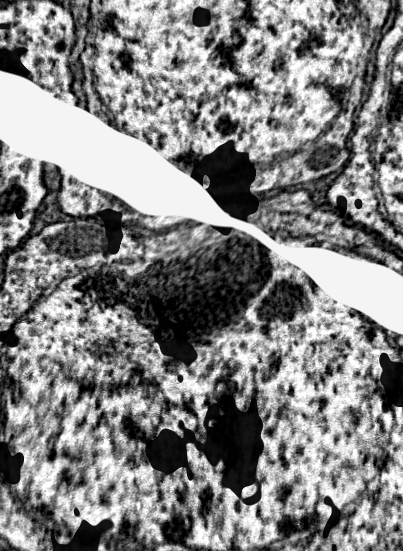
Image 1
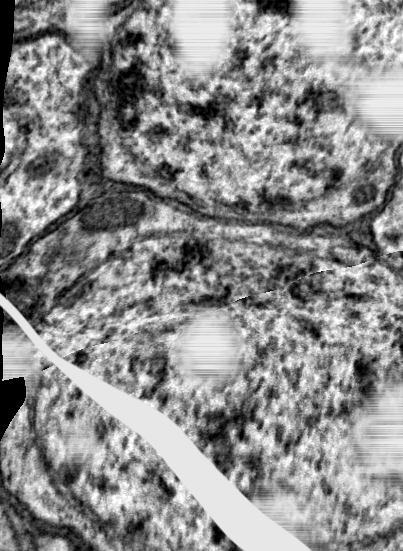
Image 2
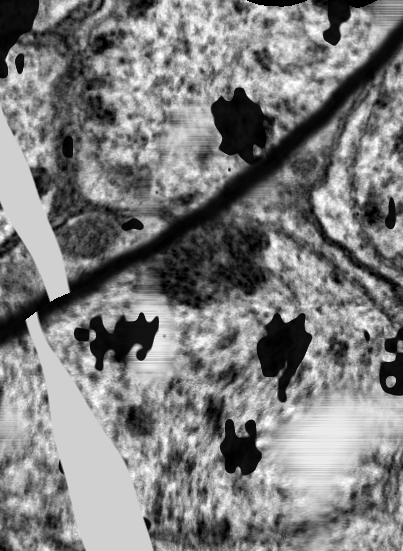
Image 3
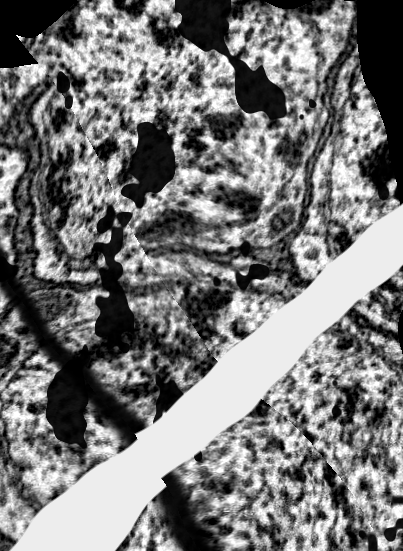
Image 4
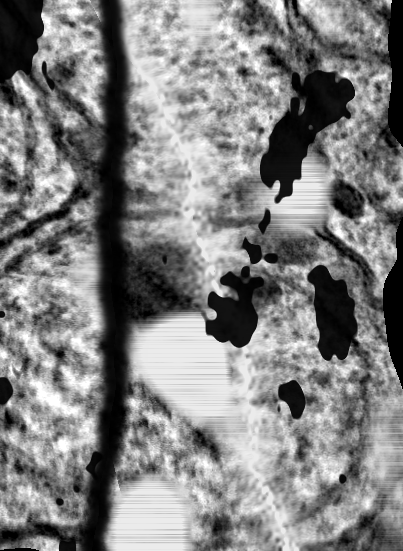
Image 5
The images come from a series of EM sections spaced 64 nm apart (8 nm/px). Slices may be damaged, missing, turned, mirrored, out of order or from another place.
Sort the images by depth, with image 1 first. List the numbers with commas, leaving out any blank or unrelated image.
1, 5, 3, 4, 2

